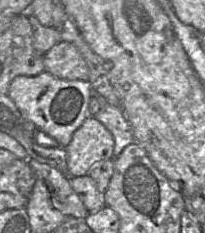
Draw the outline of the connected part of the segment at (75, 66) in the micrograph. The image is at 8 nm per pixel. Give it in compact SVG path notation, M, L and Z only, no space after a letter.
M60 41L44 54L45 71L64 80L88 81L88 66L74 45Z

